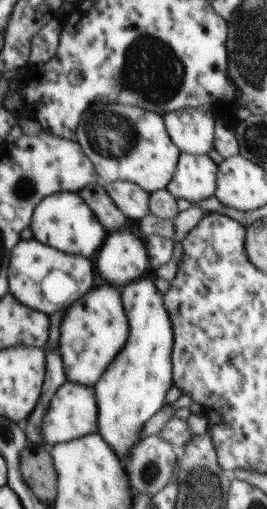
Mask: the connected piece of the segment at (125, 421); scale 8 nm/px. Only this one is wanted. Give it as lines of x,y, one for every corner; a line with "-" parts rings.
146,276
136,282
126,284
121,288
122,305
128,317
129,335
124,349
116,355
110,367
94,387
96,407
98,407
98,434
116,453
120,463
126,455
130,455
132,447
136,447
142,439
142,427
166,404
167,392
173,387
172,351
174,333
168,311
164,309
163,295
156,289
156,285

